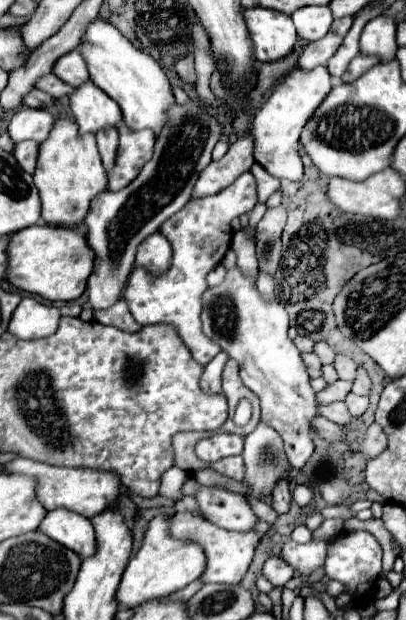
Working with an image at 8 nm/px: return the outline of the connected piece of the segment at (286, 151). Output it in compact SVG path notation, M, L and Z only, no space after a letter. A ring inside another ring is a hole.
M324 65L314 67L310 71L302 71L300 67L292 69L280 85L272 91L272 95L266 99L266 103L258 109L254 121L252 121L252 135L256 139L256 163L260 163L266 173L270 173L276 179L288 179L288 181L300 181L302 179L302 159L300 159L300 131L306 123L306 119L316 111L318 103L328 95L332 81L330 73Z

